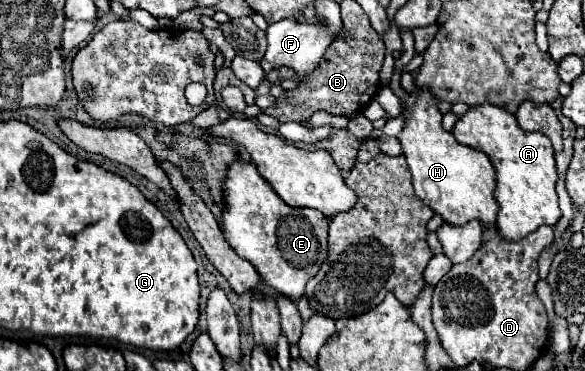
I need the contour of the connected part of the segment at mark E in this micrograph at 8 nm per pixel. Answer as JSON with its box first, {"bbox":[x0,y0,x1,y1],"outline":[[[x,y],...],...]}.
{"bbox":[223,161,329,299],"outline":[[[235,161],[227,173],[223,235],[239,257],[253,263],[269,287],[289,299],[299,299],[305,283],[325,263],[329,221],[321,211],[287,205],[251,163]]]}

